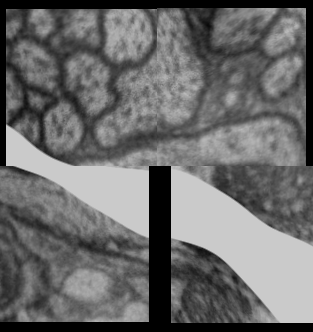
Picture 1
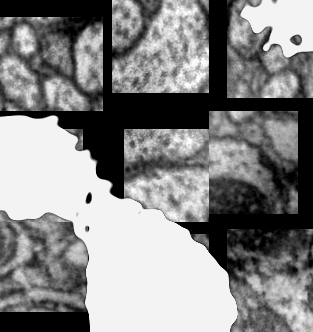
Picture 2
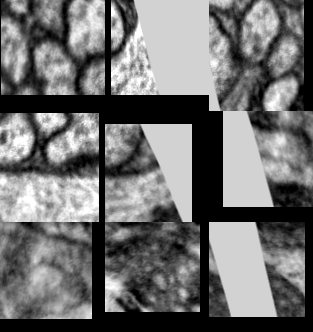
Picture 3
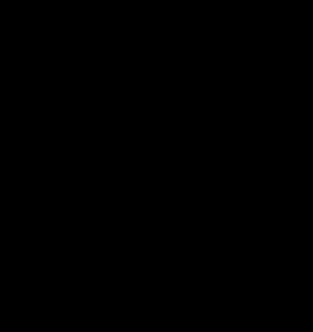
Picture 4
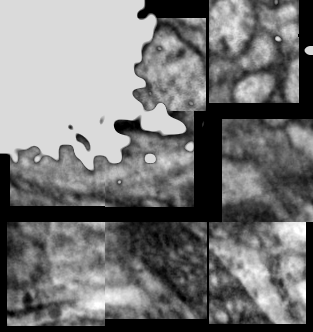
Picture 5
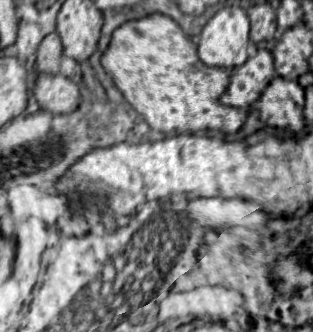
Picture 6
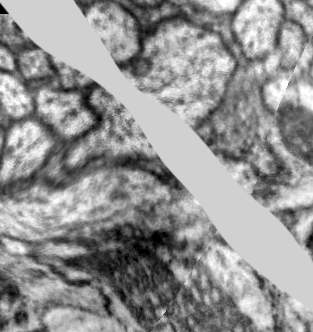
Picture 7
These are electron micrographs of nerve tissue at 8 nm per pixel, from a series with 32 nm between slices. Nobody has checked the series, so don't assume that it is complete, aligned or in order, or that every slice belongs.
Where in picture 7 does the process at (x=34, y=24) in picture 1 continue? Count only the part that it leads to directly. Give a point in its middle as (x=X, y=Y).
(x=2, y=58)

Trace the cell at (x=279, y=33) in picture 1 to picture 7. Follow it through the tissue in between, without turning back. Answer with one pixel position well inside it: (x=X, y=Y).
(x=292, y=39)

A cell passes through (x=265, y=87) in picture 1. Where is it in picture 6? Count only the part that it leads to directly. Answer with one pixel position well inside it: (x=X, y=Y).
(x=57, y=96)

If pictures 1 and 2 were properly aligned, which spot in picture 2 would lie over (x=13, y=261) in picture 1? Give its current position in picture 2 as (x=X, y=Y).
(x=12, y=232)

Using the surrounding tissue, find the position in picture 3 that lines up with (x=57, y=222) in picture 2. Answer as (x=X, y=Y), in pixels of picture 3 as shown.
(x=12, y=244)

